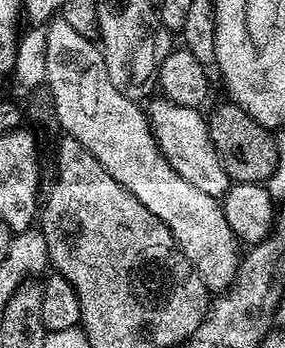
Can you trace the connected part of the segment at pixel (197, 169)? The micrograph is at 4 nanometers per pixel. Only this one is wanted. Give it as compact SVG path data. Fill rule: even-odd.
M164 96L155 98L148 103L150 106L147 106L147 117L157 146L161 150L161 155L167 160L167 164L171 164L171 168L175 168L175 172L179 172L183 180L195 184L199 192L207 192L207 196L218 200L224 199L225 193L230 188L231 179L213 150L206 115L200 114L202 111L198 107L175 104Z

